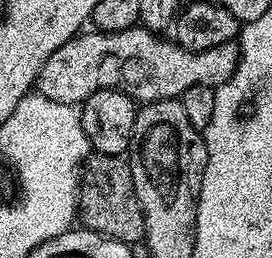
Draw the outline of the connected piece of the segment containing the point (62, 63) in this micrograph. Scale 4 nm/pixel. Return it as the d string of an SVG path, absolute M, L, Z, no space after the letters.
M145 26L125 28L119 32L105 34L97 30L90 30L85 34L79 34L73 40L64 42L64 46L57 48L44 62L38 71L36 79L36 92L52 102L81 105L83 100L96 90L105 88L118 88L124 94L128 94L136 102L149 102L151 100L173 100L181 98L188 86L208 86L217 88L219 84L226 84L238 65L240 48L237 43L212 46L212 50L200 50L189 52L179 44L169 39L162 39L157 32L151 32Z

